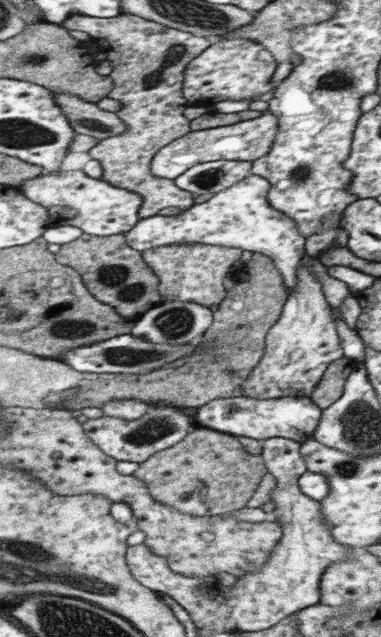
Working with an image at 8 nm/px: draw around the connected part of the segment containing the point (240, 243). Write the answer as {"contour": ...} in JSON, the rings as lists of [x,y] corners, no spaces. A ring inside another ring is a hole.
{"contour":[[[253,174],[203,203],[194,203],[190,209],[177,216],[156,215],[138,220],[137,225],[124,236],[131,247],[142,252],[154,246],[211,244],[267,255],[281,271],[290,295],[299,284],[298,266],[306,254],[307,238],[300,234],[294,219],[274,209],[269,202],[271,189],[268,179]]]}

